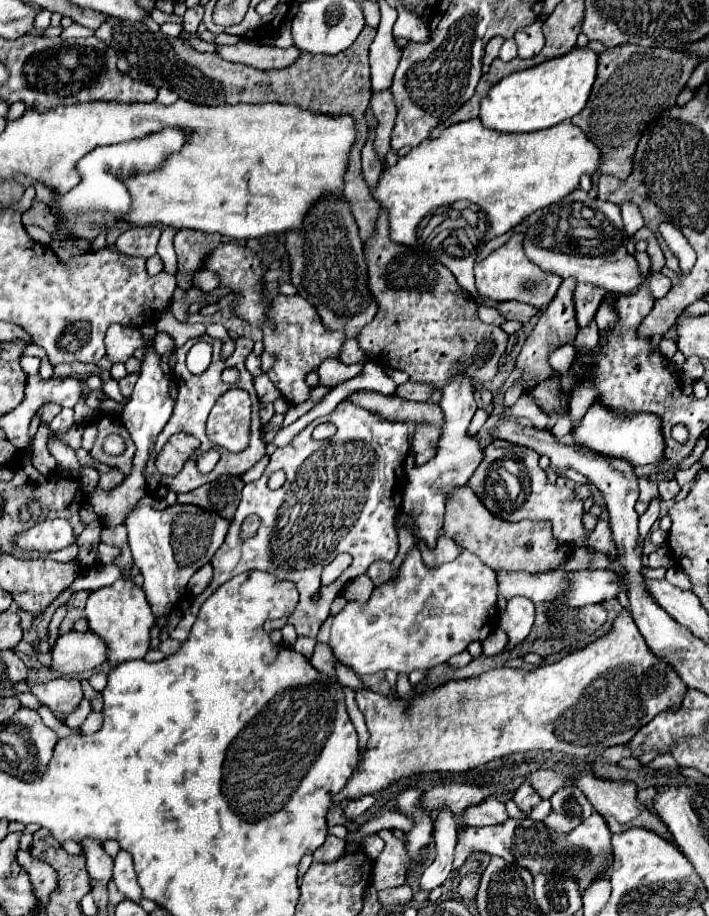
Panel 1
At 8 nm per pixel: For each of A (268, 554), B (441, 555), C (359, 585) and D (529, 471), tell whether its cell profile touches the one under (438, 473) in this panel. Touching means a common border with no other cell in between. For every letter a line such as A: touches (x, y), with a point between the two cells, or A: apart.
A: touches (403, 491)
B: touches (436, 541)
C: apart
D: touches (478, 466)

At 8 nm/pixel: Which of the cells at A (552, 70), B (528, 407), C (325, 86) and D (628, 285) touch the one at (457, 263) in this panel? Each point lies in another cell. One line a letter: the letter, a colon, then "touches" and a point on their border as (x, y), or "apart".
A: touches (487, 127)
B: apart
C: touches (375, 199)
D: touches (550, 204)

